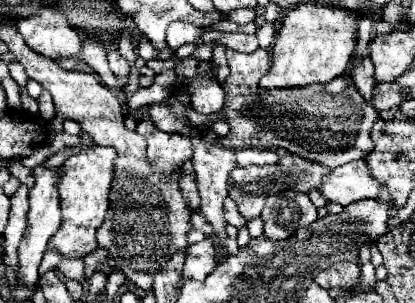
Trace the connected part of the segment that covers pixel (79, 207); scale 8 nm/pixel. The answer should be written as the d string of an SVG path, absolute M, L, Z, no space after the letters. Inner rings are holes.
M94 146L84 148L82 152L70 156L60 166L60 180L58 180L58 194L60 194L60 208L62 208L62 222L58 232L48 242L48 250L56 250L66 258L84 258L96 252L96 228L104 222L108 210L108 192L112 184L112 164L116 152L112 148Z

